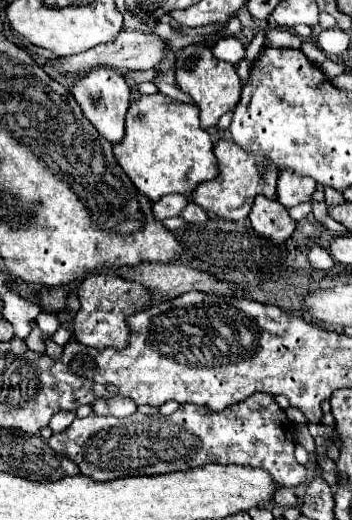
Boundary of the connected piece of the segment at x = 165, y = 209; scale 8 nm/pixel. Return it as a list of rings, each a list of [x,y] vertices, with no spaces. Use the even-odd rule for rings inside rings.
[[[168,194],[152,204],[154,218],[164,220],[170,216],[180,216],[180,212],[186,208],[186,202],[188,202],[188,198],[182,194]]]

